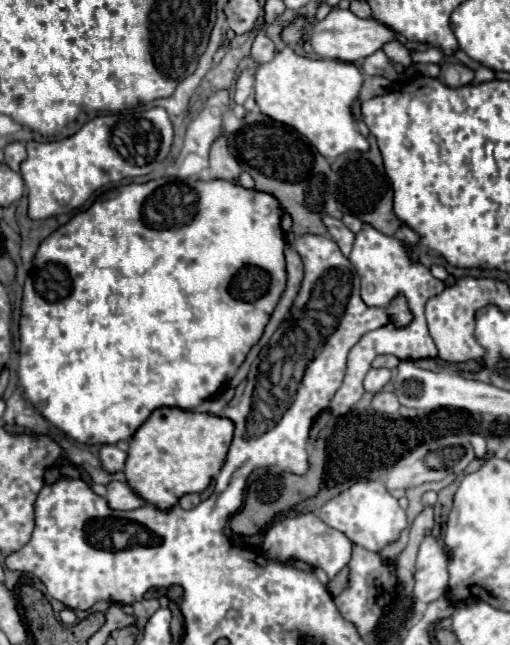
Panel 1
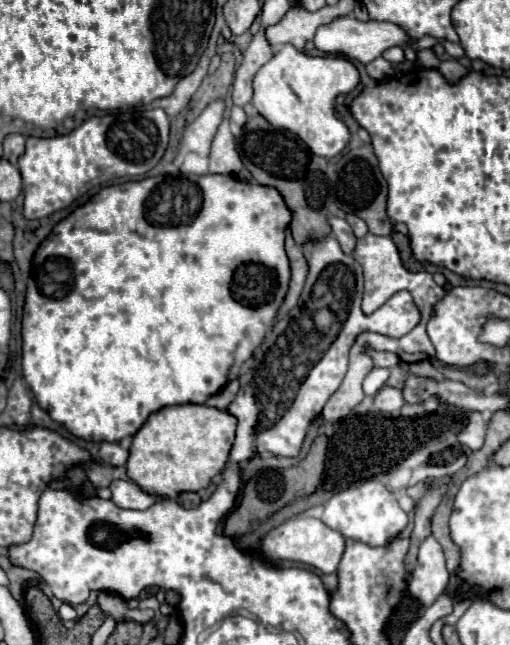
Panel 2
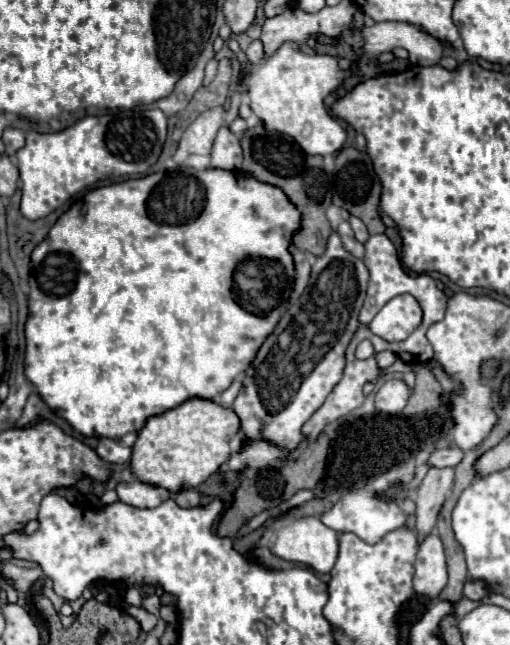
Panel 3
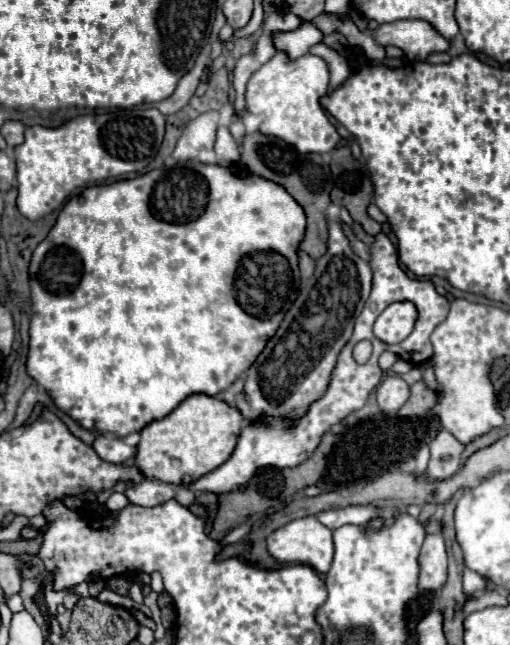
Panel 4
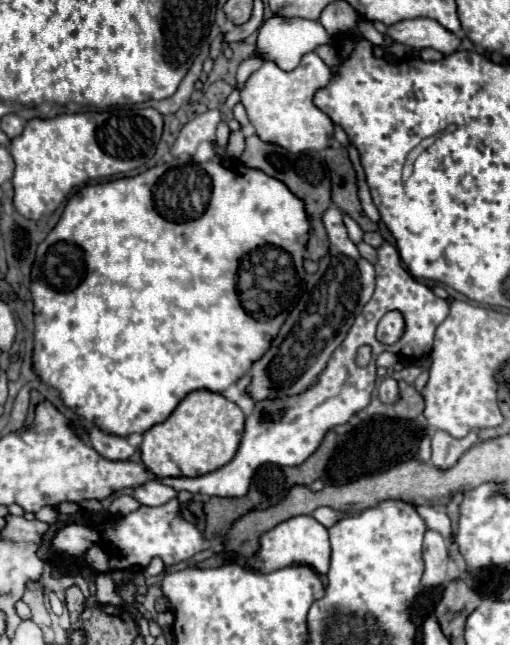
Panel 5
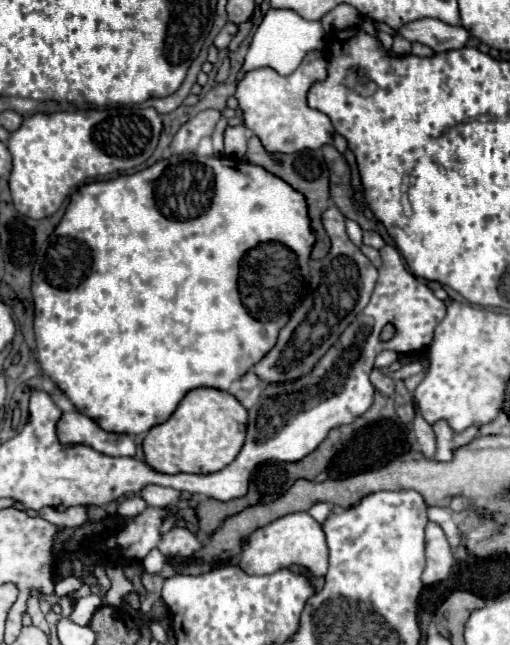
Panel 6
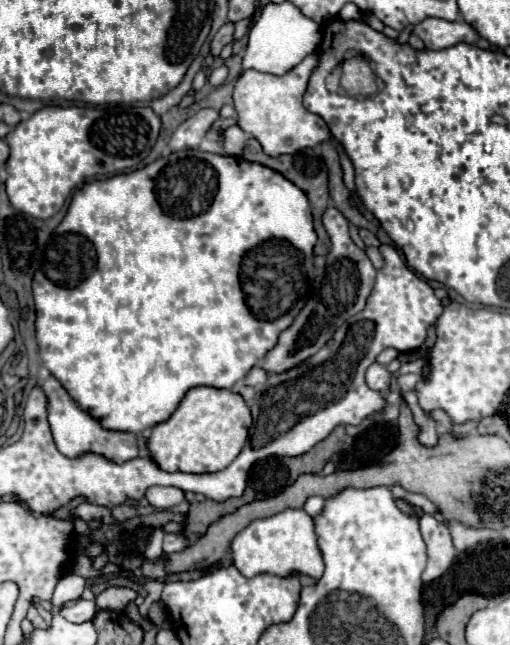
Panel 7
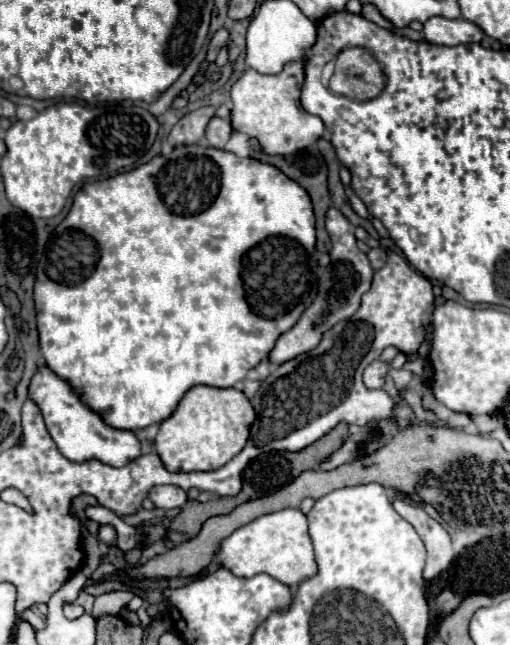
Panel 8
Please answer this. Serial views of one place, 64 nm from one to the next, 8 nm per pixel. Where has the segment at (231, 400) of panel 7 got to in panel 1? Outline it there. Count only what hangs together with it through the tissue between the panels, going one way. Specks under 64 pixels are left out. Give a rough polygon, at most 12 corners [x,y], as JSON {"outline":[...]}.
{"outline":[[158,408],[126,480],[170,510],[224,466],[234,422]]}

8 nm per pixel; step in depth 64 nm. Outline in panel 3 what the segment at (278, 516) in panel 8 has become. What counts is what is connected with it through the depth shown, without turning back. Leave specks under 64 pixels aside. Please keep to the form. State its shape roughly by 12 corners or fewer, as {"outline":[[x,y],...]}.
{"outline":[[316,516],[286,522],[268,540],[274,556],[316,572],[336,562],[338,534]]}

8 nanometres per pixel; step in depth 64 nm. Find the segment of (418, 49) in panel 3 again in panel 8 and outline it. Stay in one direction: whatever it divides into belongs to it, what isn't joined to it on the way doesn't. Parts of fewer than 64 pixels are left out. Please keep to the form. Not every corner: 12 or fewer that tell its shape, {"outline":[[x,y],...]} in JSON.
{"outline":[[464,18],[424,22],[430,44],[482,42],[486,34]]}

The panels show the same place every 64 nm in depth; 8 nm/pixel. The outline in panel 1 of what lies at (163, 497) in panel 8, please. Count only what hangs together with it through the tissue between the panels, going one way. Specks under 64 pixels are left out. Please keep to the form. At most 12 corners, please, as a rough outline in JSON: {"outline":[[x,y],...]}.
{"outline":[[112,480],[106,496],[114,510],[136,510],[148,502],[128,482]]}

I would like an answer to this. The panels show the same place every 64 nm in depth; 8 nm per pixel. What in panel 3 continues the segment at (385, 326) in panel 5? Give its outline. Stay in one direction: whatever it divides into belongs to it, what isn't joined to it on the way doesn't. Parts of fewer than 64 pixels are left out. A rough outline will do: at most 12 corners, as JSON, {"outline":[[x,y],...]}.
{"outline":[[412,296],[392,298],[370,330],[384,340],[404,340],[418,328]]}

